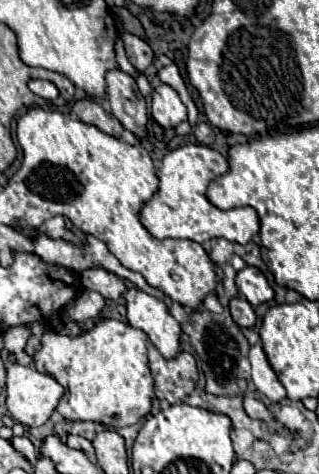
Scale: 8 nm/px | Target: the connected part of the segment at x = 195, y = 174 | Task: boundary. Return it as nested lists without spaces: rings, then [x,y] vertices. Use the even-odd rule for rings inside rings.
[[[187,143],[169,151],[163,157],[161,169],[157,171],[159,189],[141,207],[139,219],[143,227],[157,239],[175,237],[175,239],[189,239],[195,243],[205,243],[209,239],[223,237],[231,243],[241,243],[241,245],[249,243],[259,233],[257,213],[251,207],[237,209],[237,211],[221,211],[213,207],[205,197],[209,181],[227,173],[227,169],[229,169],[227,159],[207,145]]]

